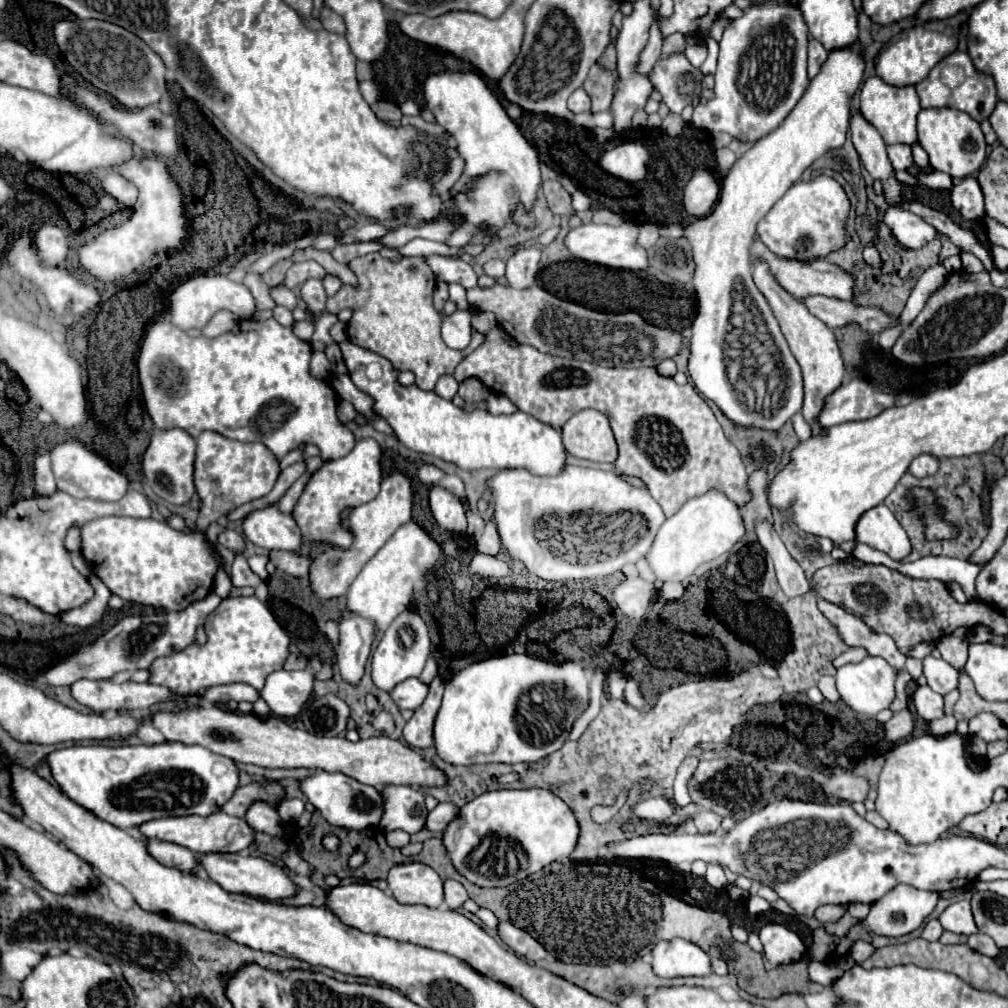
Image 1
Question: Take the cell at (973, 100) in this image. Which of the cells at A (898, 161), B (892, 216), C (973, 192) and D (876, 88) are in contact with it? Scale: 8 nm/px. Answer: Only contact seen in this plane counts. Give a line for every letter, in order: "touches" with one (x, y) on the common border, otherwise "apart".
A: apart
B: apart
C: apart
D: touches (918, 97)

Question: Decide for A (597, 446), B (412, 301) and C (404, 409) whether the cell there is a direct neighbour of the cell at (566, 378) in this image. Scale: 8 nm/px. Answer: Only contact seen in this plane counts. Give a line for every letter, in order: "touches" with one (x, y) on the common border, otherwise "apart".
A: touches (598, 411)
B: touches (467, 355)
C: touches (539, 419)

